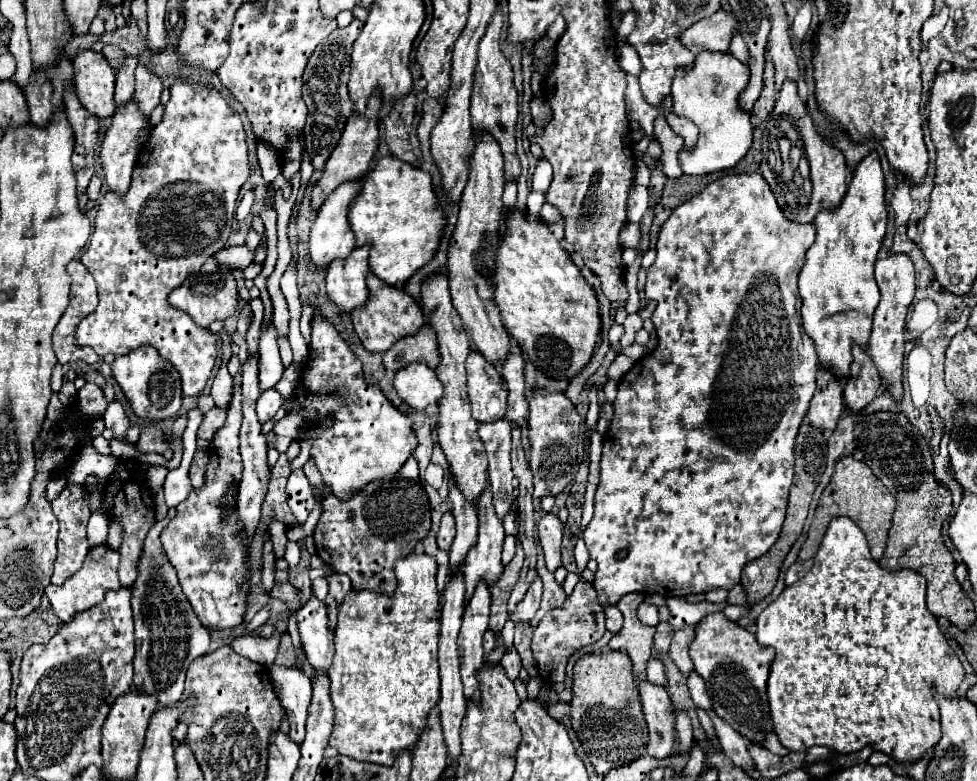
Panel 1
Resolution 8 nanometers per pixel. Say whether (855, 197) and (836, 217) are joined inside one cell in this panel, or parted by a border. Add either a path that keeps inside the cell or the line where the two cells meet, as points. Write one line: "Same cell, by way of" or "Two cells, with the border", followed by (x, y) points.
Same cell, by way of (848, 209)

